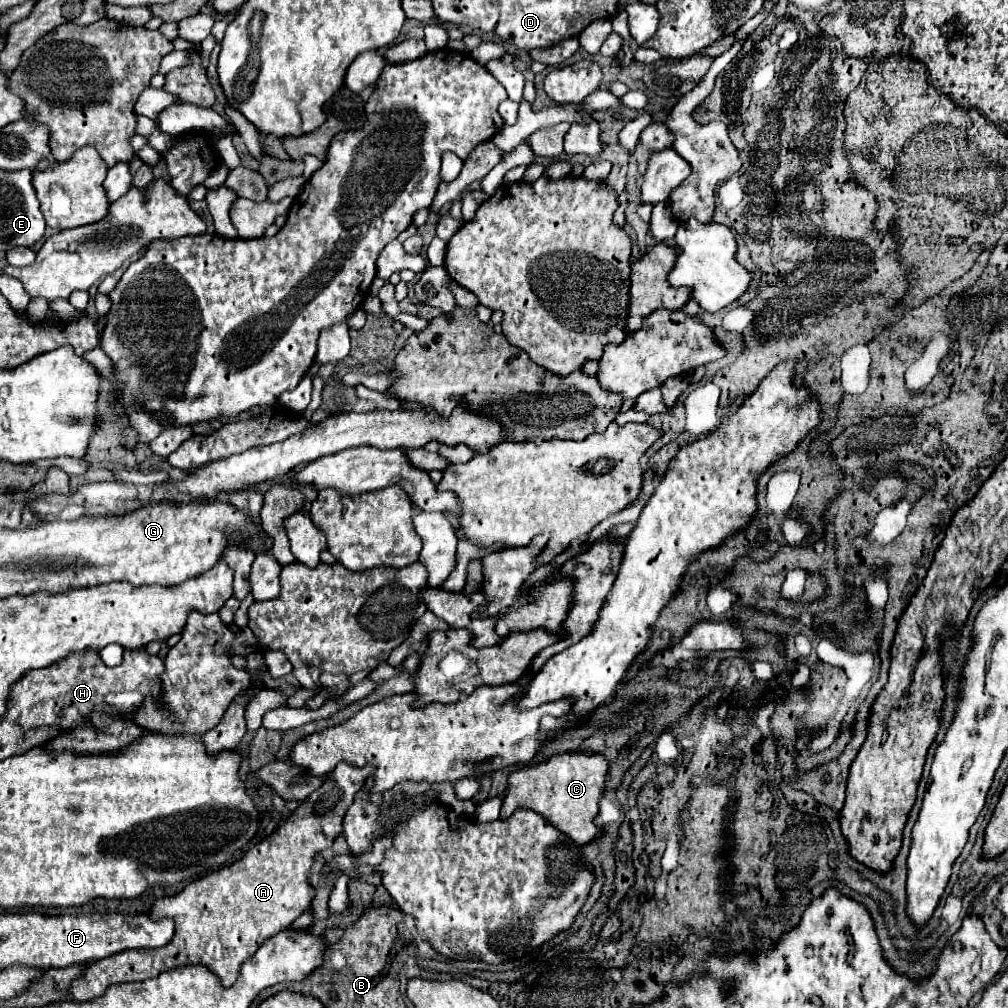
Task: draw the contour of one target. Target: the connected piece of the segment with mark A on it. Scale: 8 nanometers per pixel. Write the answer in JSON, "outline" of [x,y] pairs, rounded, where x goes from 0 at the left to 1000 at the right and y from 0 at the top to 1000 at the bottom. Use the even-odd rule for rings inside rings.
{"outline":[[[336,757],[320,775],[320,791],[318,785],[314,785],[314,793],[307,789],[293,805],[291,809],[267,830],[251,838],[239,854],[233,854],[229,858],[223,858],[215,864],[205,866],[199,872],[193,872],[188,876],[182,884],[170,890],[162,890],[154,894],[150,902],[152,912],[172,912],[174,914],[174,930],[168,938],[158,939],[158,941],[130,941],[122,945],[114,945],[114,949],[106,949],[100,953],[94,953],[90,959],[86,959],[84,967],[70,977],[70,991],[74,993],[86,993],[90,989],[98,989],[104,985],[106,979],[116,977],[116,975],[126,975],[126,973],[142,973],[148,969],[156,969],[158,965],[172,961],[174,957],[205,957],[209,963],[213,963],[218,969],[223,979],[231,977],[236,969],[238,957],[249,945],[253,945],[269,928],[277,926],[285,918],[289,918],[299,906],[303,906],[313,890],[313,882],[307,878],[307,862],[311,858],[311,850],[328,840],[334,828],[340,824],[340,811],[344,803],[348,801],[352,787],[360,781],[362,773],[372,765],[372,759],[364,761],[352,761],[346,757]],[[320,795],[320,805],[314,805],[314,799]]]}

